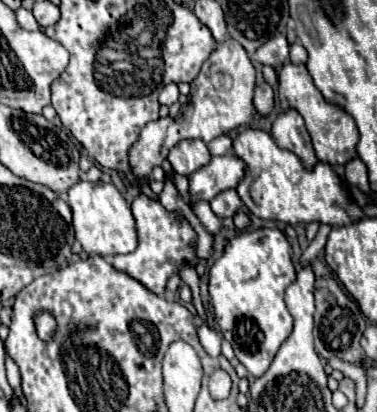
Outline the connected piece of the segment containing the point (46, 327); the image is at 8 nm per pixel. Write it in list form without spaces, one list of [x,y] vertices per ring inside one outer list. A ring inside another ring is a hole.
[[[40,313],[40,315],[36,317],[36,331],[38,331],[40,339],[44,339],[44,341],[52,339],[52,335],[54,335],[54,331],[56,331],[56,321],[52,319],[52,315]]]

